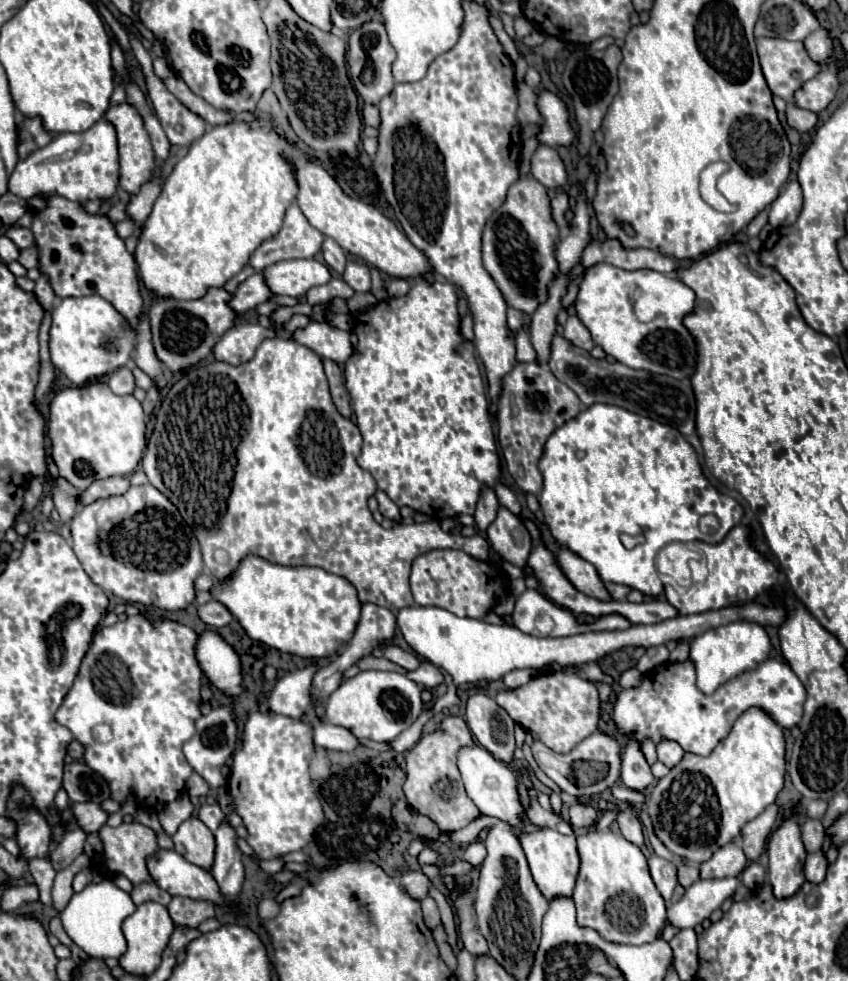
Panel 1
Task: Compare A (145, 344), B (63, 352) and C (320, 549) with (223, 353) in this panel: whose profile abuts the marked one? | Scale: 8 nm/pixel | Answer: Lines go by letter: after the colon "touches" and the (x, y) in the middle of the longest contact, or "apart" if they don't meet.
A: apart
B: apart
C: touches (254, 352)

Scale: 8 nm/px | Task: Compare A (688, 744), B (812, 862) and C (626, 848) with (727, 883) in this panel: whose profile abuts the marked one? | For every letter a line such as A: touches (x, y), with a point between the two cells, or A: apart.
A: apart
B: apart
C: touches (666, 913)

